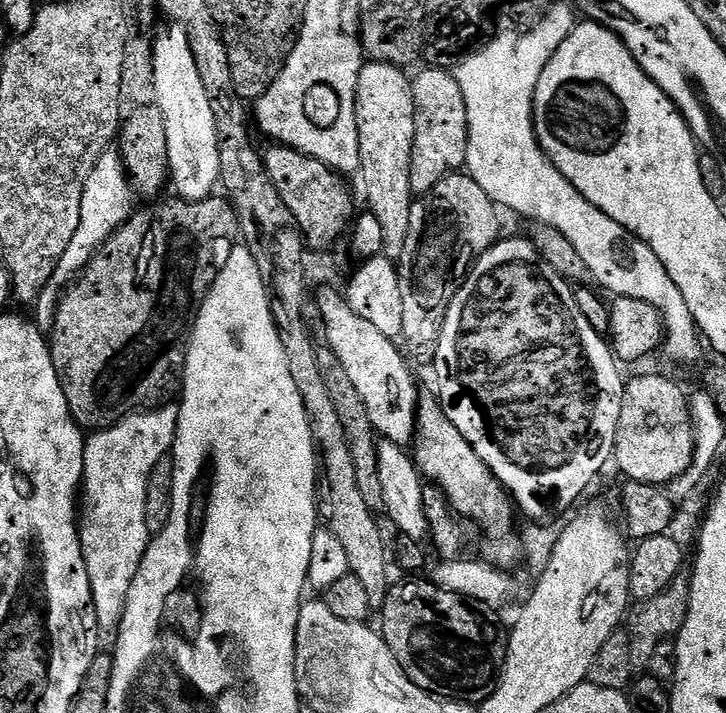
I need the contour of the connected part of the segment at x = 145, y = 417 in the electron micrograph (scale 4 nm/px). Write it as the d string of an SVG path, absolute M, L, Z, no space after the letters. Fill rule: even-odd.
M169 402L159 408L141 410L130 415L112 428L93 431L85 439L82 515L79 517L78 527L82 558L86 562L86 574L90 574L92 601L101 633L112 634L119 629L122 614L126 610L126 598L130 598L130 586L148 549L150 533L146 526L146 486L154 466L158 466L158 462L172 451L179 413L179 407Z

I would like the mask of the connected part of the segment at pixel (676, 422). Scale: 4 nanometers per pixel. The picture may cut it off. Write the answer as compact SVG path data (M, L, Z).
M636 376L624 386L622 414L618 414L616 450L617 464L628 480L643 484L667 486L692 466L695 434L689 397L672 380L664 376Z

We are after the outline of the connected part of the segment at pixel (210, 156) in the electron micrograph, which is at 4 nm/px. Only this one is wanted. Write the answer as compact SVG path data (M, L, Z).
M172 26L168 33L157 37L154 52L154 90L158 90L158 106L162 106L162 118L166 122L166 146L168 147L168 171L175 195L182 200L207 200L220 184L218 162L218 134L214 122L214 110L206 99L206 89L194 64L188 35L183 28Z

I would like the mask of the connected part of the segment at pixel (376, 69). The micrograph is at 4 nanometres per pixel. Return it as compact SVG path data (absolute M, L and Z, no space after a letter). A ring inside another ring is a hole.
M365 63L358 78L356 91L356 121L358 122L358 146L360 147L359 179L364 179L364 196L368 199L367 211L378 218L382 226L383 255L399 261L402 246L406 246L406 234L410 234L410 210L414 193L410 186L410 158L414 150L414 94L409 73L392 64Z

